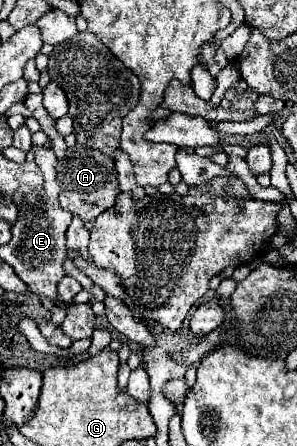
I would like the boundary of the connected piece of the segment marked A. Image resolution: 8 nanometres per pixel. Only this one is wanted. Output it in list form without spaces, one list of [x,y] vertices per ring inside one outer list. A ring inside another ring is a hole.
[[[75,143],[73,147],[67,147],[65,155],[57,161],[55,169],[57,169],[57,181],[61,185],[61,195],[59,195],[61,207],[81,217],[83,221],[93,221],[97,215],[113,207],[117,195],[121,193],[117,183],[115,161],[97,149],[85,147],[83,143]]]

